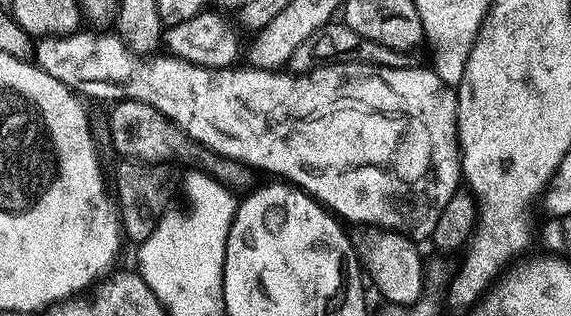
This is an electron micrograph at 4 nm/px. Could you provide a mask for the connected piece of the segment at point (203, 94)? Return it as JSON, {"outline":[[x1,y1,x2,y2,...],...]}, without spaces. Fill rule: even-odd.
{"outline":[[78,30,72,36,38,39,35,44,36,65,82,97,95,96,99,100,109,100,108,102,126,97,142,100,157,112,162,112,168,120,174,120,189,137,205,148,210,148,218,156,238,160,254,170,262,168,263,171,270,172,273,175,271,177,280,178,309,193,328,211,344,221,351,220,357,224,355,226,387,228,403,233,414,242,428,241,435,230,435,222,439,222,439,214,443,214,443,206,451,202,462,183,457,94,428,67,386,68,376,64,327,64,296,76,281,70,233,72,232,67,199,68,168,54,157,54,144,62,135,62,134,55,125,48,119,35,90,33],[339,112,341,134,403,134,405,160,399,162,403,168,397,168,399,172,373,170,373,178,367,180,369,172,361,172,357,164,351,164,351,146,359,140,349,140,347,136,347,140,341,144,341,136,313,138,307,134,315,128,319,132,321,120,325,120,327,114]]}

